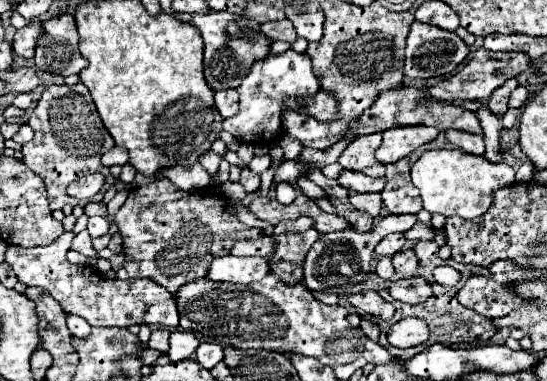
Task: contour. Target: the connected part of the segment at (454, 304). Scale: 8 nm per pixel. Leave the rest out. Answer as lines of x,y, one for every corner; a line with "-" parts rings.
462,278
455,287
445,287
444,293
443,286
433,282
431,284
433,291
432,297
430,297
428,301
420,303
420,305
408,305
408,303
396,301
390,296
388,289
384,289
384,291
380,292
380,295
396,307
396,315
394,315
390,321
382,321
382,319
378,321
378,327
380,327
381,331
380,341
378,341
378,343
380,343
384,349
388,349
388,353
390,353
392,357
404,359
404,361
406,361
406,359
412,359
418,351
422,351
420,345
418,345
418,347
412,347
412,349
396,349
396,347
388,345
388,341
386,341
386,331
388,331
396,321
400,321
404,319
404,317
408,317
408,315
416,315
416,317
420,317
420,319
424,319
424,321
428,323
428,327
430,327
430,341
428,341
428,343
430,343
430,345
442,343
444,347
452,347
452,345
470,345
470,343
480,343
480,345
484,345
484,343
488,343
494,333
480,333
480,315
474,313
474,311
470,311
470,309
466,309
466,307
462,307
456,297
458,291
464,286
466,281
467,280

